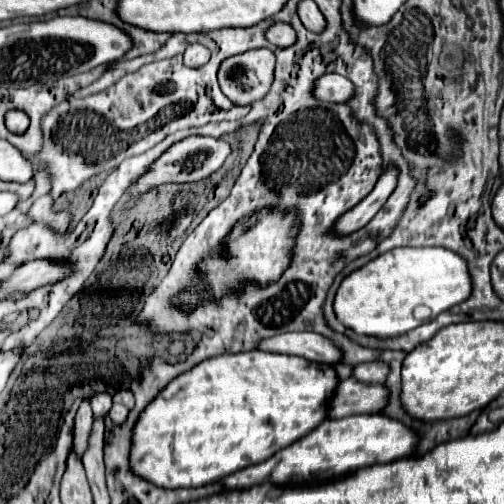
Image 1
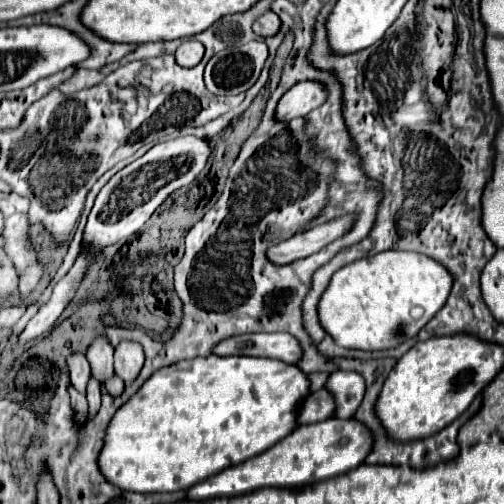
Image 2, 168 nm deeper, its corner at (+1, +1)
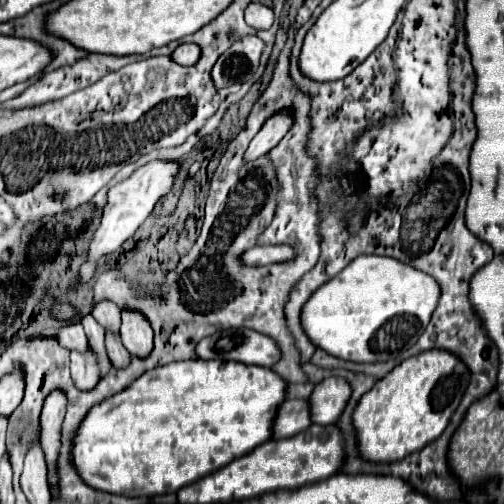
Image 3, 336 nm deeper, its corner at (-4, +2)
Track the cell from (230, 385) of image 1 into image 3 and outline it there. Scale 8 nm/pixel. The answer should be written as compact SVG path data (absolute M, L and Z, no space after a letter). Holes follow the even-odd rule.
M186 360L144 372L130 388L94 406L74 440L74 466L86 484L124 496L178 492L232 460L252 452L274 434L278 406L286 400L286 380L272 368L224 360Z

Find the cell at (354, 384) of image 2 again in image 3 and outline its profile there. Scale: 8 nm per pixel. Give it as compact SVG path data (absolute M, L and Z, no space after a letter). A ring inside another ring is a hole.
M330 376L316 384L310 406L312 406L312 422L314 424L334 424L342 416L348 400L352 396L352 386L348 380Z

